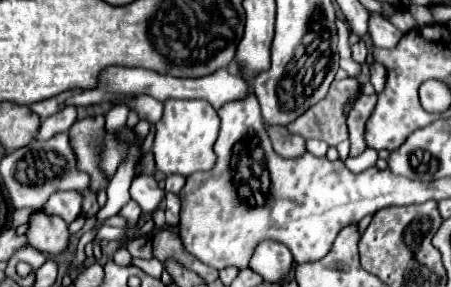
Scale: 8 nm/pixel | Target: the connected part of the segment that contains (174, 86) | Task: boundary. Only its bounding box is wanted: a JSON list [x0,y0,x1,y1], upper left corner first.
[30,68,252,120]

